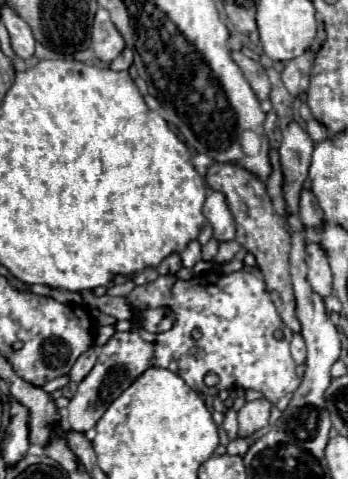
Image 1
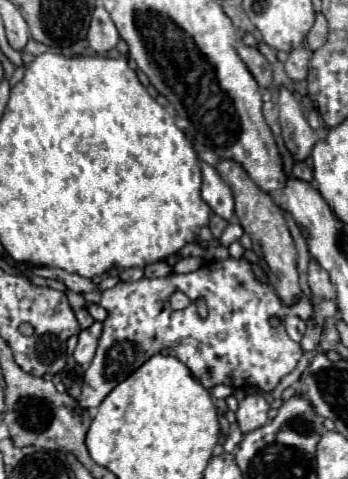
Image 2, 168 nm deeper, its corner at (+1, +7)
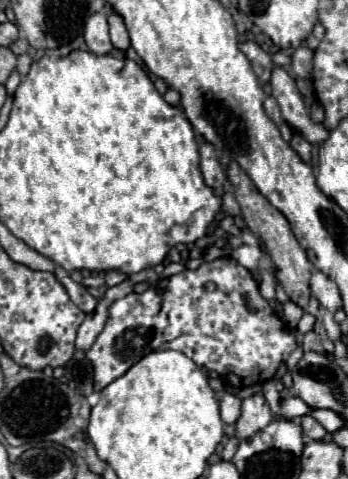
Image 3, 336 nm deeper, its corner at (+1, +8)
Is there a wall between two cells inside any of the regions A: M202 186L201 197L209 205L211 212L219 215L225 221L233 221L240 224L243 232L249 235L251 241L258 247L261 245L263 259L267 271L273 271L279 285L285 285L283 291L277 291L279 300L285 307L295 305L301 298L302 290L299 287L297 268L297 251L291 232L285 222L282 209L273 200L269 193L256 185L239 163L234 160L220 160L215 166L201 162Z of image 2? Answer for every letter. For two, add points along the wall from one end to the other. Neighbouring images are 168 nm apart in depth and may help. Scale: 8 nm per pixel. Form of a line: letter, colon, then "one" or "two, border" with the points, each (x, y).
A: two, border (214, 166), (213, 168), (232, 193), (233, 215), (235, 218)

